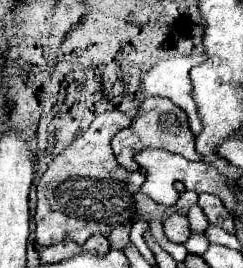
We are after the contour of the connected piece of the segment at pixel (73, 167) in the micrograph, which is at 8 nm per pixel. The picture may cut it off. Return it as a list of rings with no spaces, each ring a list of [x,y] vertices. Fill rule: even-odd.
[[[119,110],[99,114],[83,136],[75,138],[73,144],[63,150],[63,154],[53,158],[37,184],[35,240],[39,246],[51,246],[63,240],[83,244],[93,234],[101,234],[107,236],[111,248],[123,250],[129,244],[129,230],[137,218],[147,218],[147,222],[161,222],[161,218],[169,214],[187,216],[189,208],[197,204],[195,192],[183,192],[173,206],[159,206],[149,196],[141,194],[145,176],[141,172],[131,172],[119,166],[111,150],[111,140],[121,128],[131,126],[131,120],[133,118],[129,114]],[[131,214],[137,216],[131,220]]]

